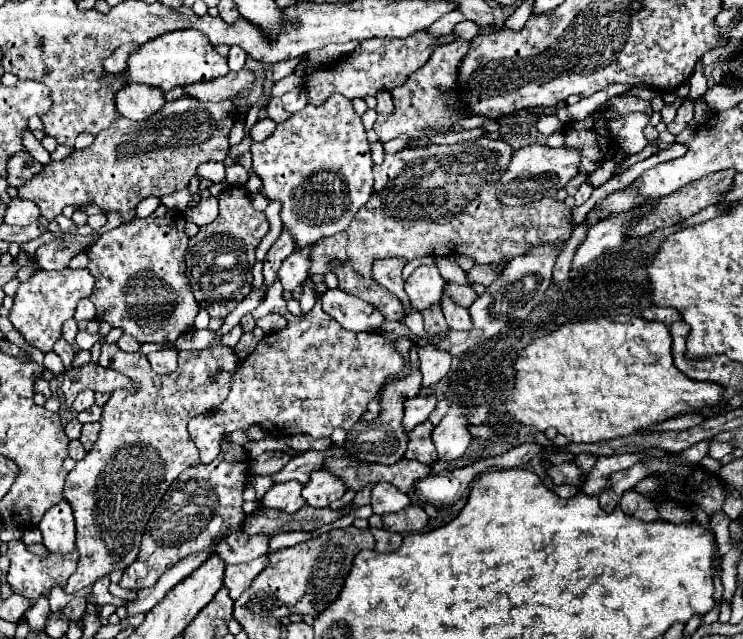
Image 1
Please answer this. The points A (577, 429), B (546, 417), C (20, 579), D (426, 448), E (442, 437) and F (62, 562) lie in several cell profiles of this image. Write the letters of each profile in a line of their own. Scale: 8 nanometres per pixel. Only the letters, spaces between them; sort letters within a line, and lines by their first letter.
A B
C F
D
E

